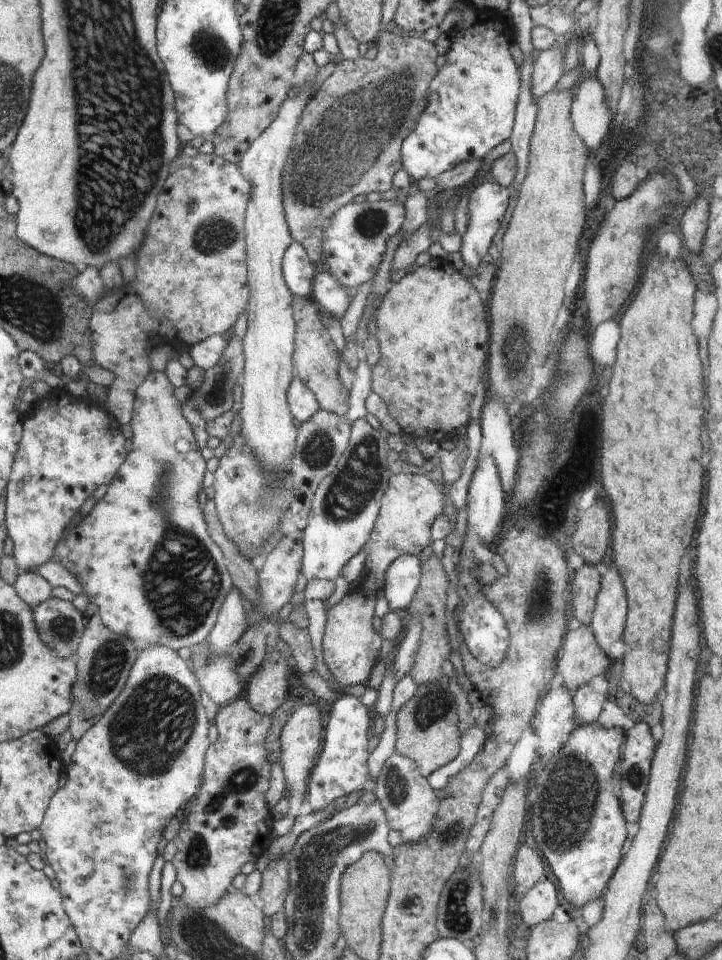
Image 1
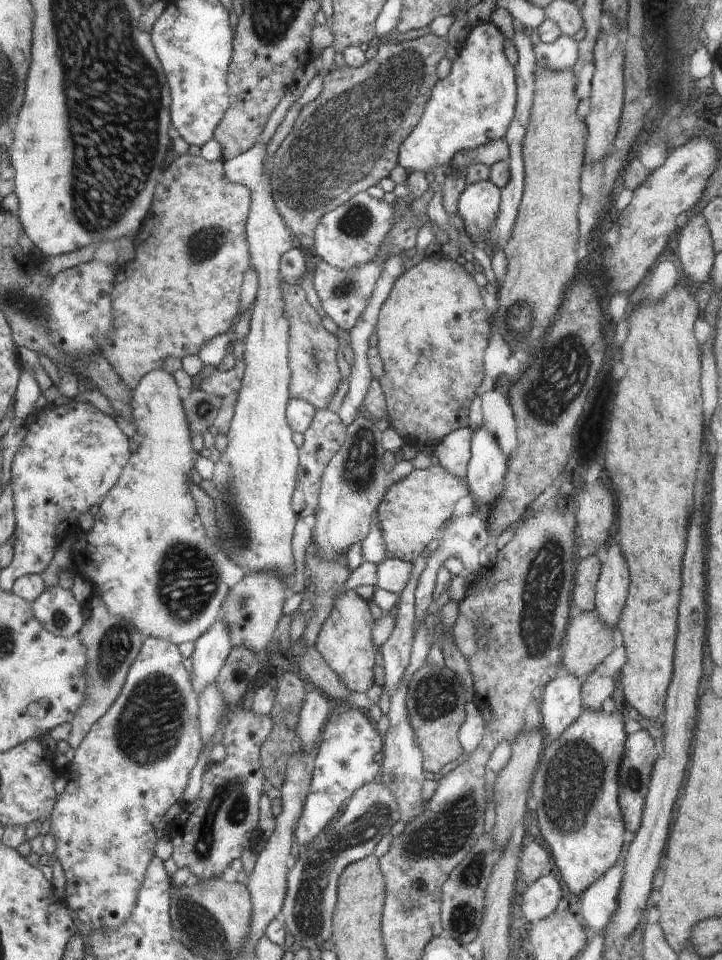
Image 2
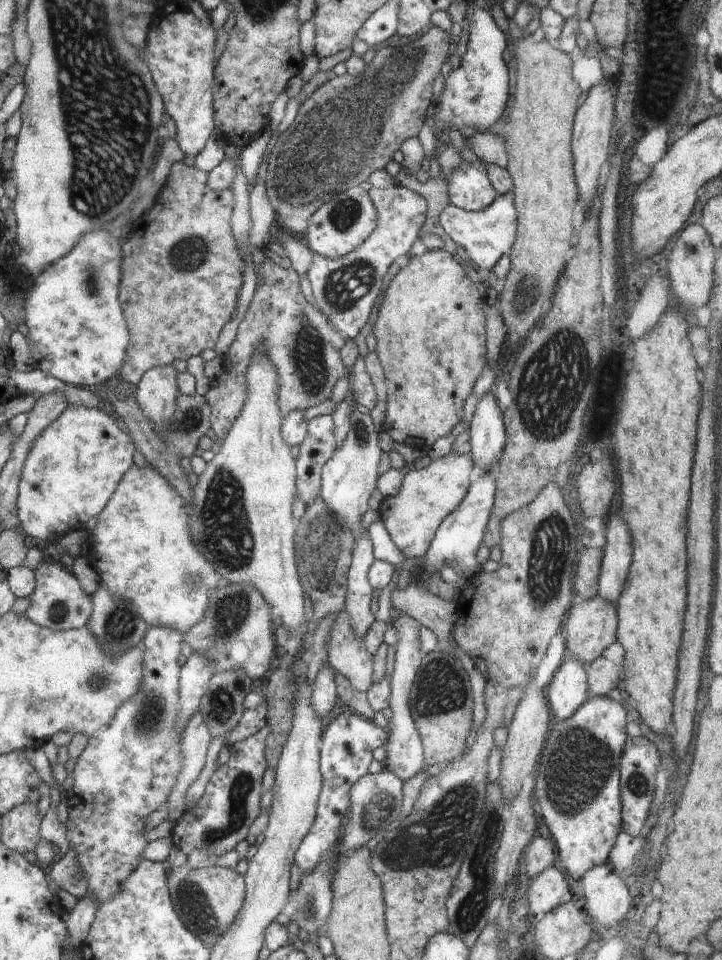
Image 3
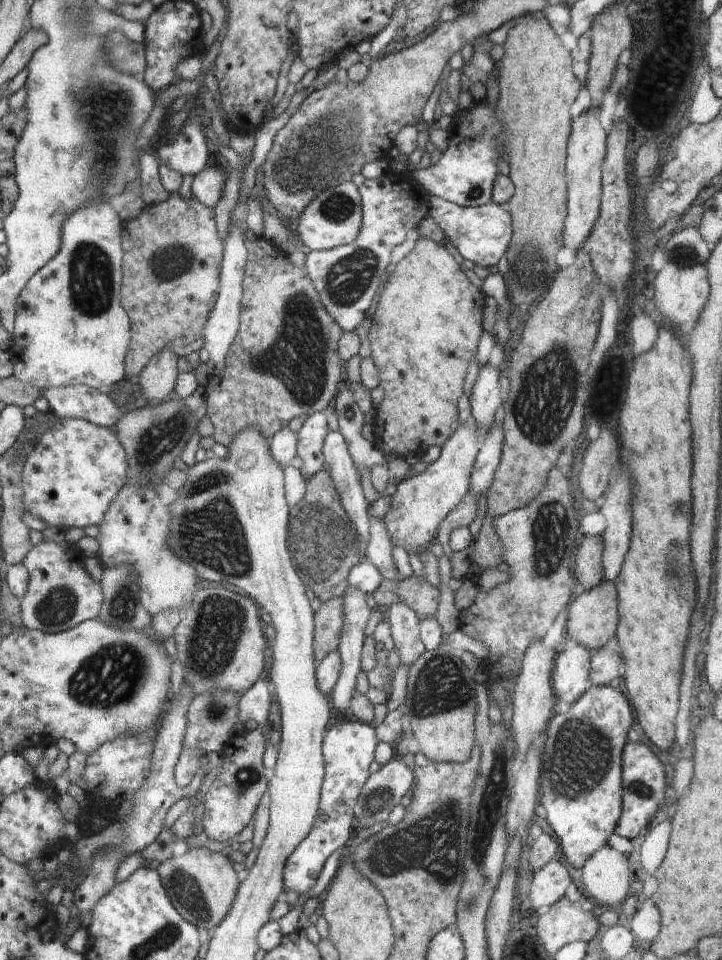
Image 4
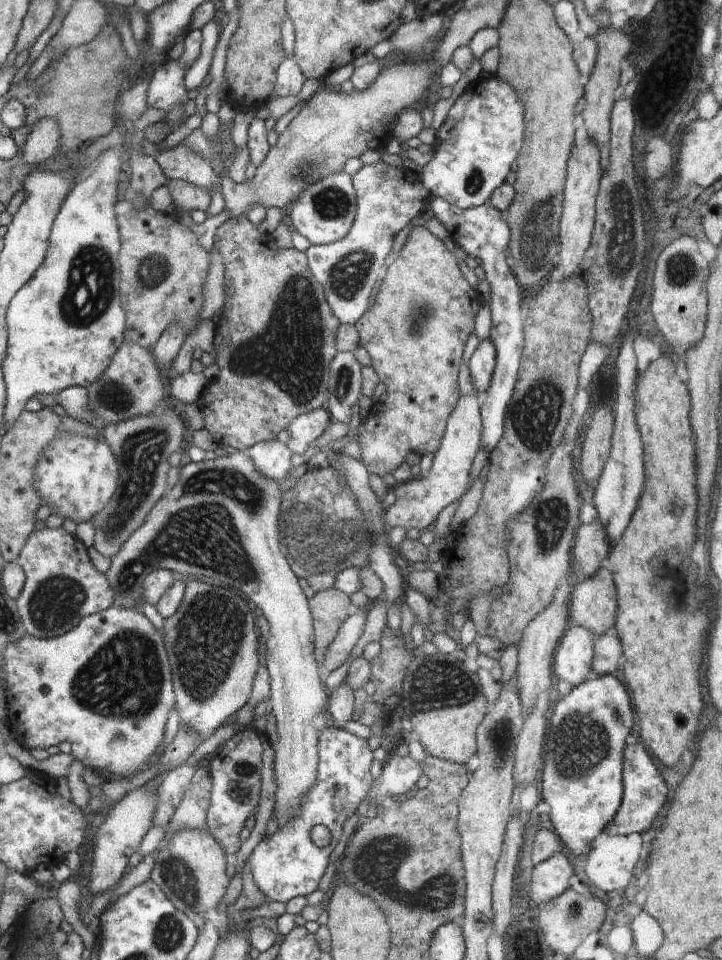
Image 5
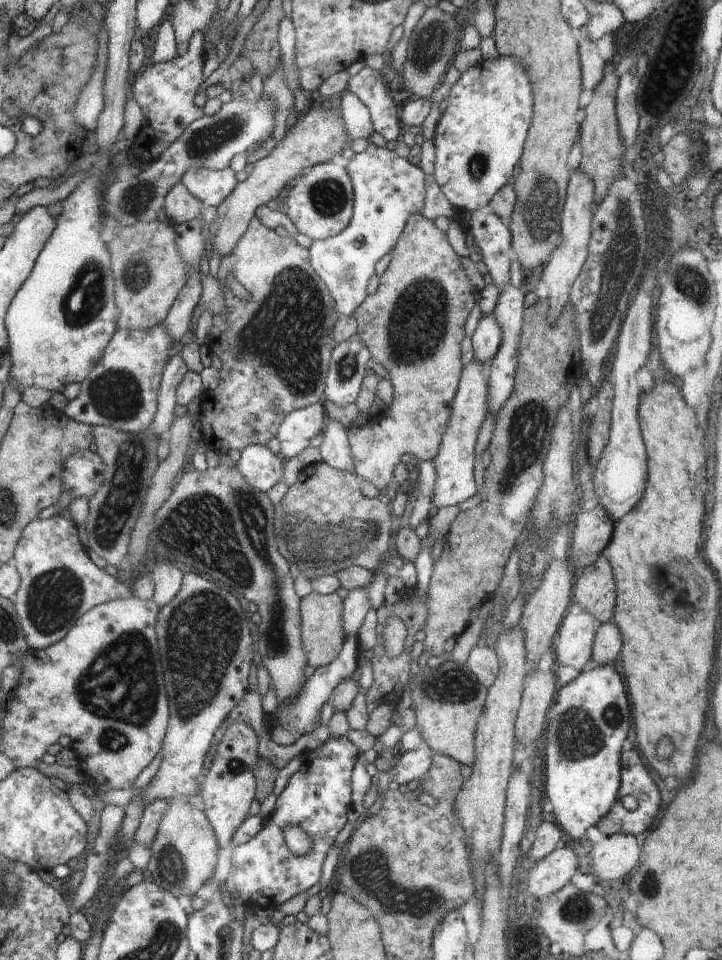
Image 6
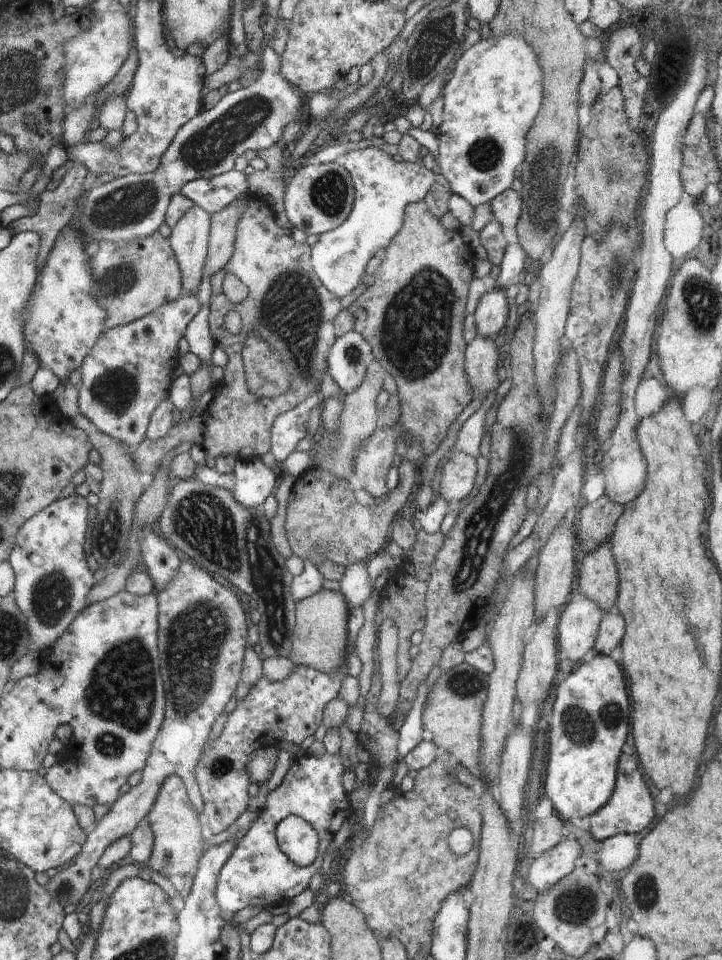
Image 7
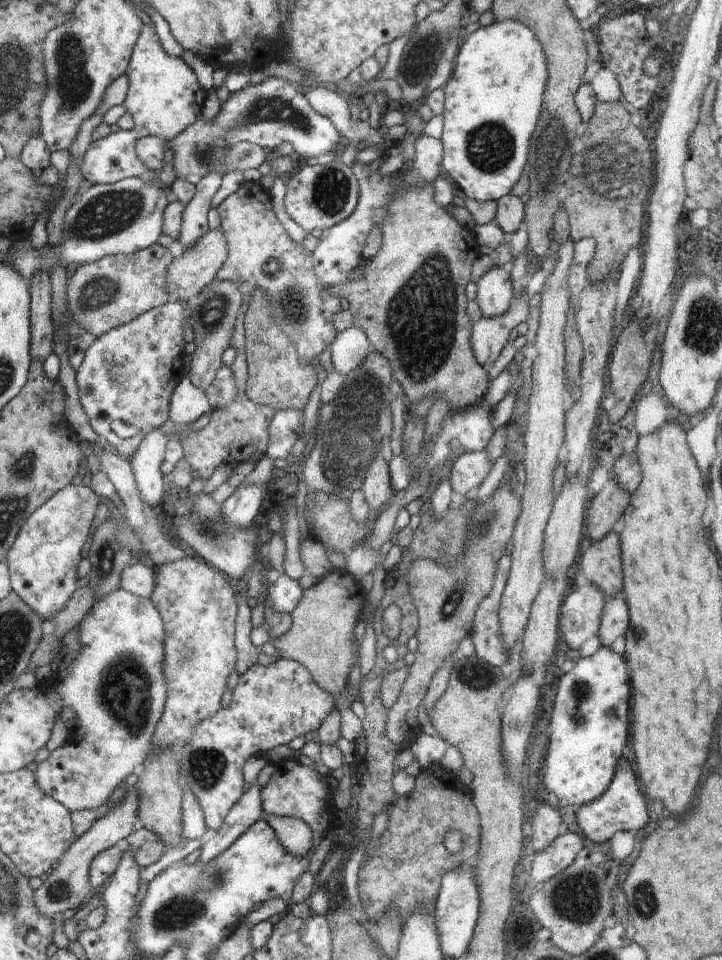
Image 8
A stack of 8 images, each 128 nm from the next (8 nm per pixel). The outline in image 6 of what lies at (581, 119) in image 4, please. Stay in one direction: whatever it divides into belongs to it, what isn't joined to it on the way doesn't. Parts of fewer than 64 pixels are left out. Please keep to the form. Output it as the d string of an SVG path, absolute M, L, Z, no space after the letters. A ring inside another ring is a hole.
M580 168L569 172L567 194L561 214L561 243L552 251L541 278L548 288L546 300L548 300L548 322L550 324L558 320L558 316L562 314L562 310L569 302L573 282L578 278L588 256L588 245L592 236L593 210L596 206L594 189L594 182Z

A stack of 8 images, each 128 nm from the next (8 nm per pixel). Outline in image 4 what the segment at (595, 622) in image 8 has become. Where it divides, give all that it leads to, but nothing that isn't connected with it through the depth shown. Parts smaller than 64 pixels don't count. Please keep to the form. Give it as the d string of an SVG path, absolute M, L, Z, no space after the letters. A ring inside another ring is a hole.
M566 638L562 648L555 657L555 667L552 673L552 690L554 690L556 701L564 701L569 706L593 686L590 680L592 651L578 644L574 638Z

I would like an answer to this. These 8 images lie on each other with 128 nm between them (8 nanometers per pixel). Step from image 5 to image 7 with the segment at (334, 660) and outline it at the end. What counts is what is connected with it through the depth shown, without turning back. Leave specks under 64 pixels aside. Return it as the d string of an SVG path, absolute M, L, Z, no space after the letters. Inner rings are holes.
M356 562L356 564L347 566L346 572L344 572L344 576L342 576L339 584L341 585L344 602L348 604L348 610L352 610L356 606L362 608L373 591L365 563L360 564L360 562Z

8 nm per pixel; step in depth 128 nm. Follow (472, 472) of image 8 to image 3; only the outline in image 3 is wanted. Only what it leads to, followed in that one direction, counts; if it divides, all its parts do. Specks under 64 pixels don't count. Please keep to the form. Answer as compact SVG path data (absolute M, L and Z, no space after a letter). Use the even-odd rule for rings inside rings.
M471 453L448 454L434 459L423 469L409 466L399 492L394 496L384 497L379 505L379 518L382 520L392 542L406 558L422 558L430 548L438 526L464 500L472 483L470 474L473 464Z

